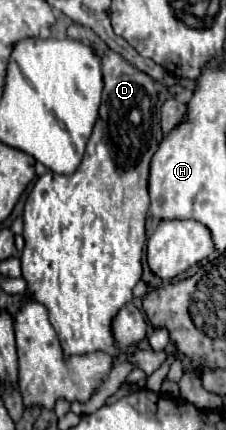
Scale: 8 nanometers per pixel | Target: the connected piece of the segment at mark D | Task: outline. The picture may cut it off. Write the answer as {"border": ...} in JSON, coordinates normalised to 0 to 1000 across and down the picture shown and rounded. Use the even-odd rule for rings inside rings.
{"border":[[[469,114],[451,123],[460,216],[442,244],[442,272],[389,328],[372,370],[327,407],[195,402],[142,435],[106,477],[106,584],[97,584],[97,644],[124,658],[124,695],[150,695],[212,714],[221,751],[239,756],[283,826],[363,826],[407,816],[478,816],[504,830],[540,826],[504,807],[487,747],[531,714],[584,700],[584,672],[628,644],[628,579],[637,579],[637,519],[655,500],[655,393],[699,328],[673,300],[699,295],[690,235],[699,188],[611,165],[584,147]],[[487,314],[540,314],[540,347],[513,342]]]}

